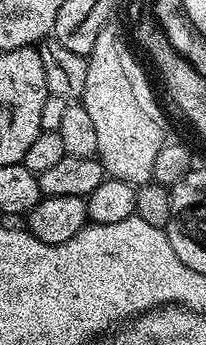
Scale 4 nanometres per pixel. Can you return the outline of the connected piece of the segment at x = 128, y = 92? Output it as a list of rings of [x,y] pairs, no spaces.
[[[108,22],[101,30],[101,34],[97,34],[97,42],[93,45],[91,55],[86,57],[86,62],[85,90],[81,103],[93,121],[97,134],[97,159],[103,163],[104,173],[110,179],[124,180],[136,186],[148,183],[153,174],[153,161],[157,159],[161,146],[169,140],[167,124],[163,121],[163,112],[159,109],[154,94],[151,93],[151,84],[147,81],[142,66],[127,49],[127,40],[119,33],[115,22]]]

